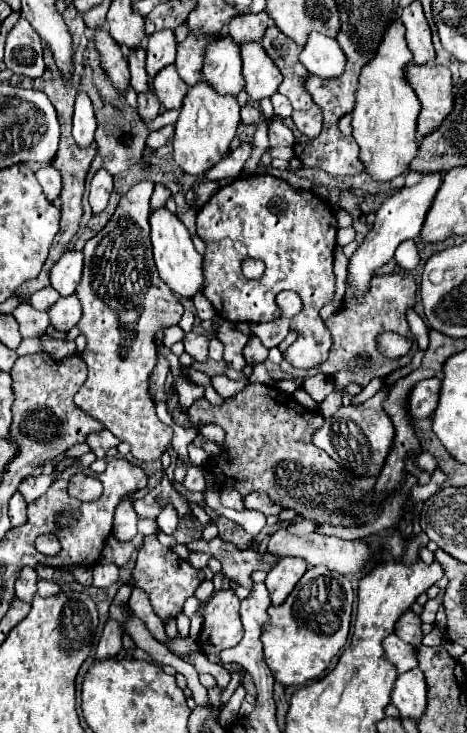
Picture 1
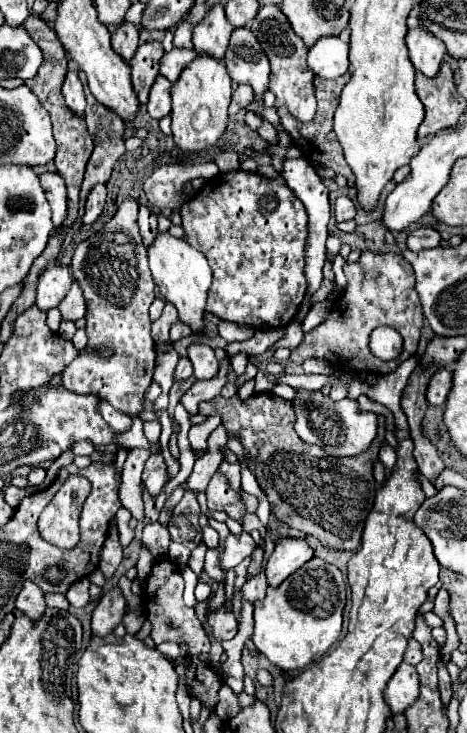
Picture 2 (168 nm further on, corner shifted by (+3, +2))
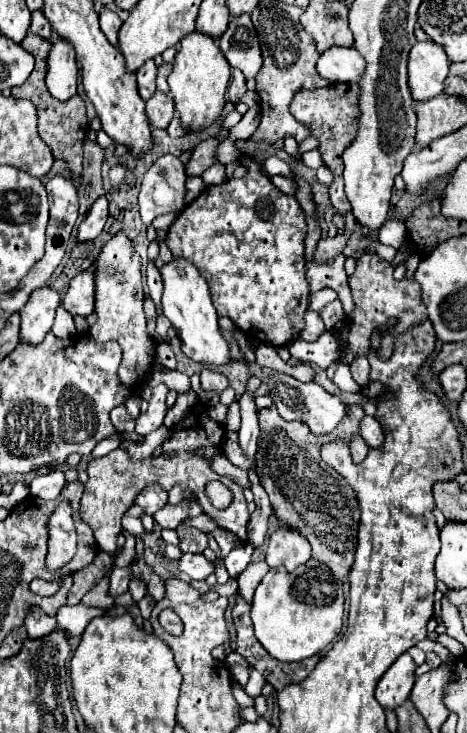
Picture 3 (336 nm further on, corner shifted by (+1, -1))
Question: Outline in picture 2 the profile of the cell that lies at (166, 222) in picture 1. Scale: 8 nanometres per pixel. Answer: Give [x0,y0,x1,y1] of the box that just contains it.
[148,232,212,336]

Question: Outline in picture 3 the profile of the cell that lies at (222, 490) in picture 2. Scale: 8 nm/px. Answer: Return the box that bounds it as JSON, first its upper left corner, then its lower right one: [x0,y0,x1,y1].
[80,405,250,555]

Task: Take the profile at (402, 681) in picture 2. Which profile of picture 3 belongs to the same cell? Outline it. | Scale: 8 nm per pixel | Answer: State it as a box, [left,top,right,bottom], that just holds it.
[376,653,416,709]

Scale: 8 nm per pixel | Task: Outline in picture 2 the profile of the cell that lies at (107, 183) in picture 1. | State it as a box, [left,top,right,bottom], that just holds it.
[82,184,106,226]

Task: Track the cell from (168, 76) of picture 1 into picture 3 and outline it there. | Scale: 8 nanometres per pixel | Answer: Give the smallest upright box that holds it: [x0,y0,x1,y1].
[146,91,174,129]

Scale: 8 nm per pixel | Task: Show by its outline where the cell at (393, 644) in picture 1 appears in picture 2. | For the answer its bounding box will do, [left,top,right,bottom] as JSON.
[404,638,422,666]

